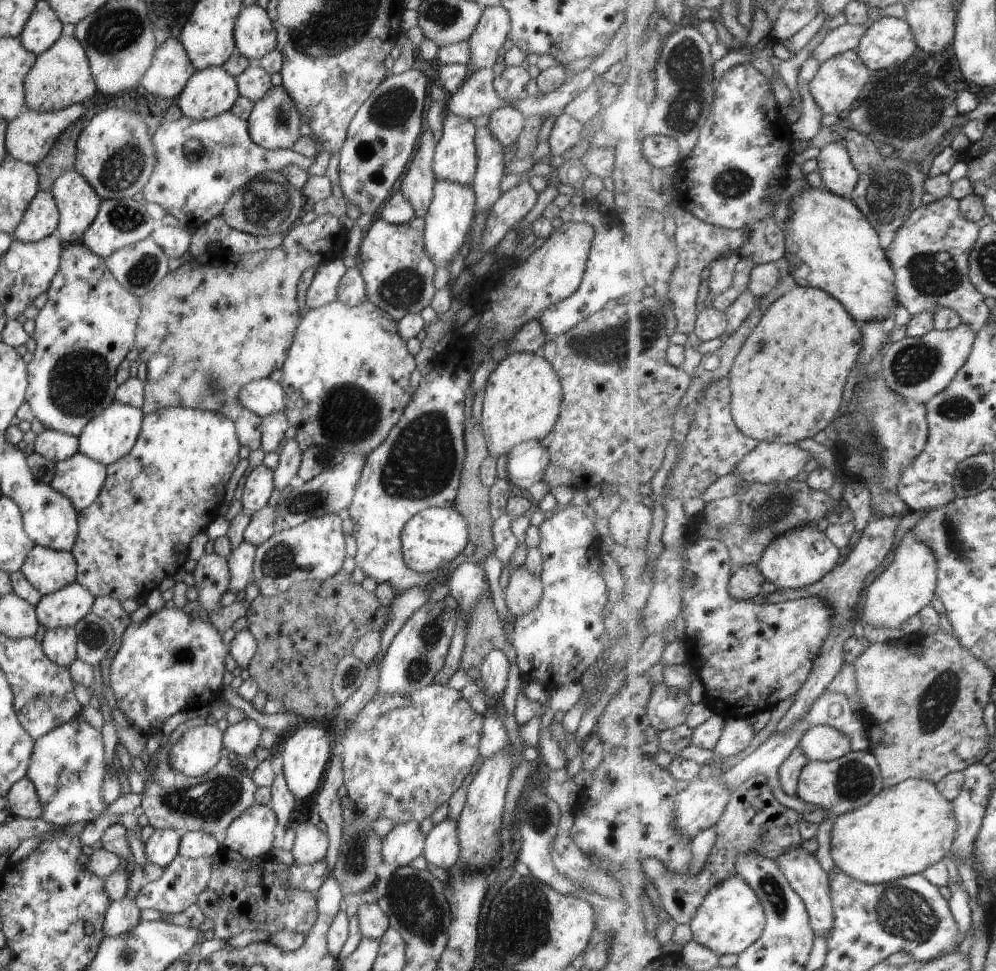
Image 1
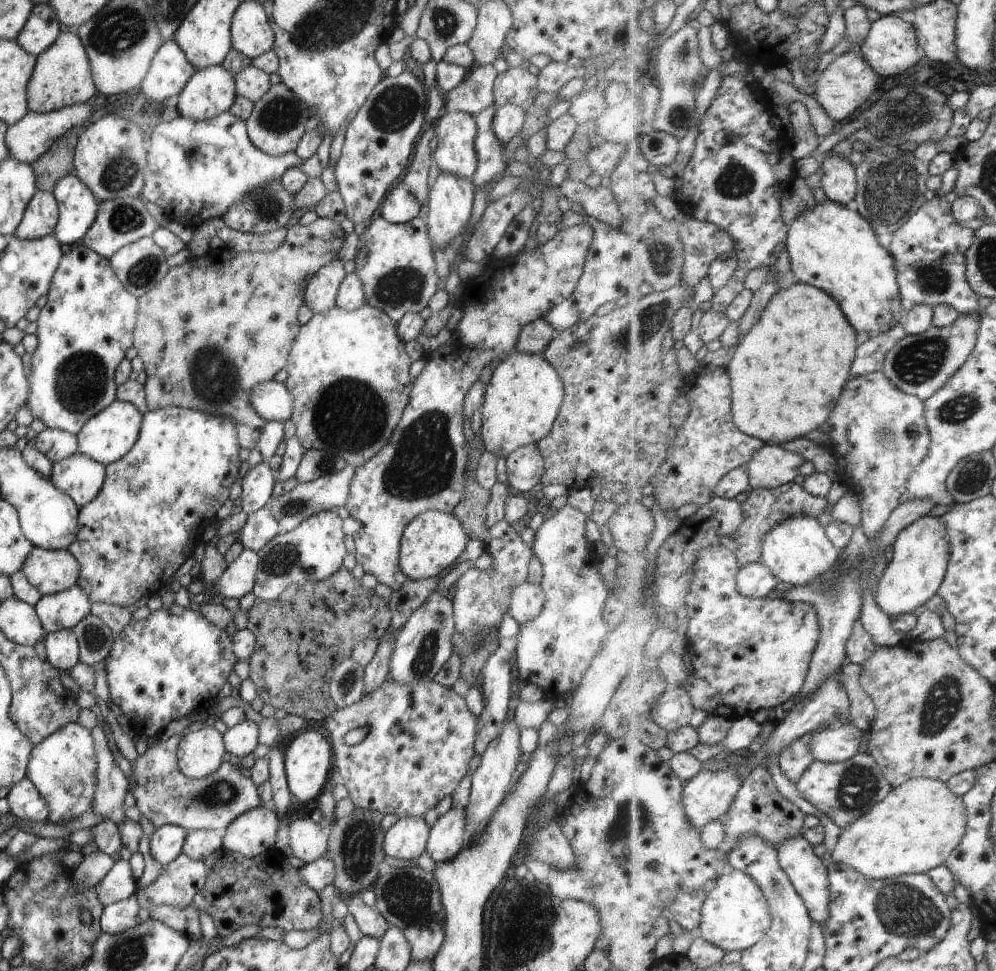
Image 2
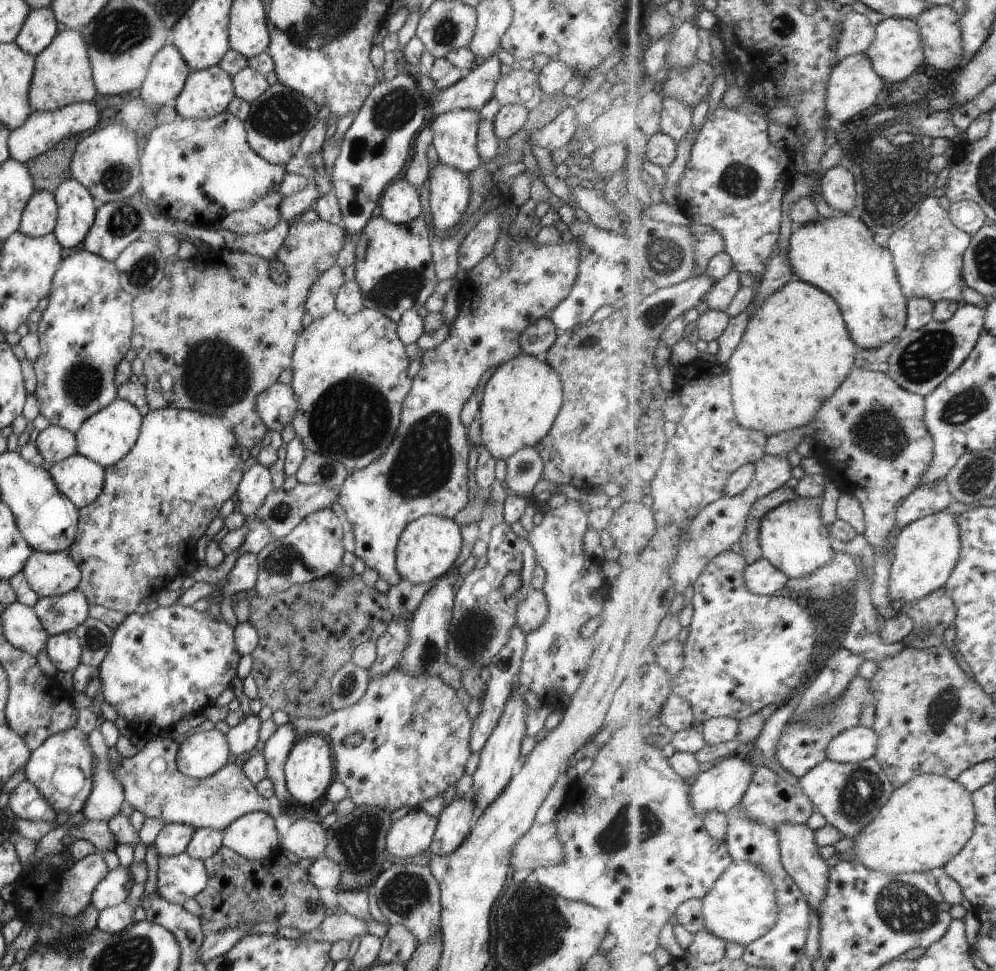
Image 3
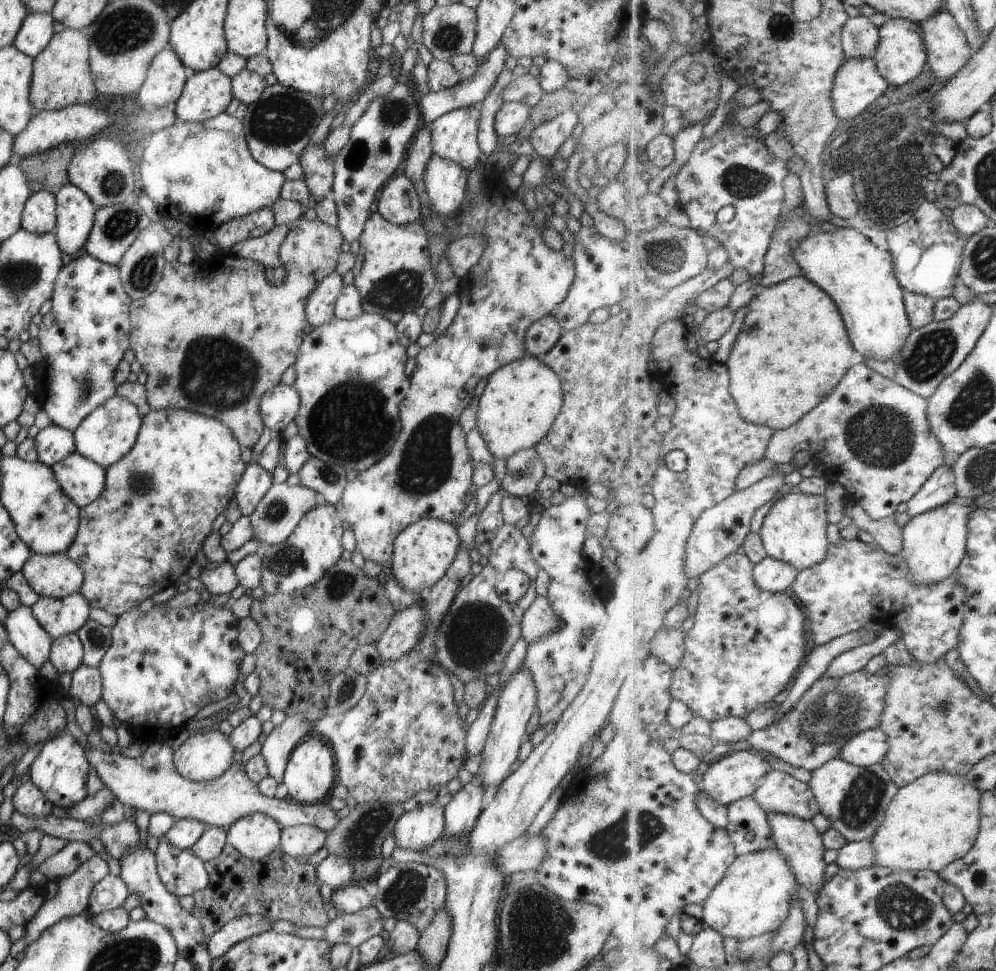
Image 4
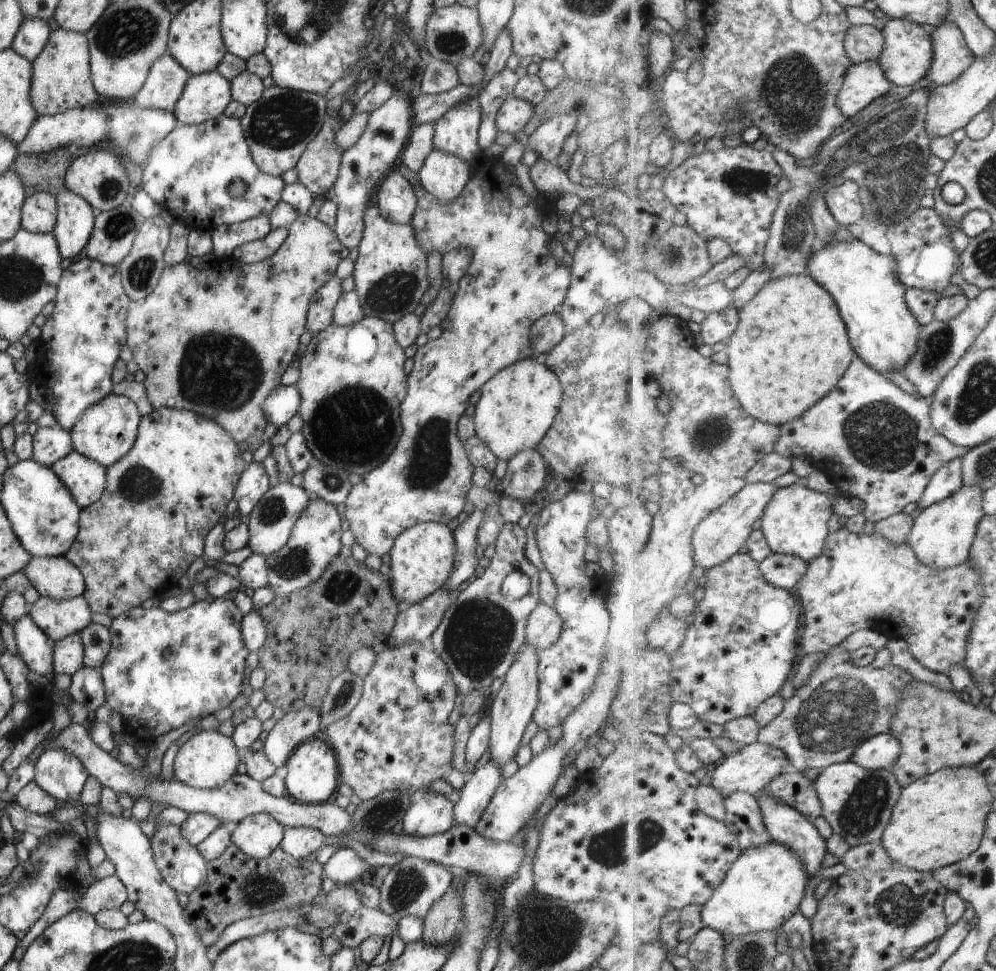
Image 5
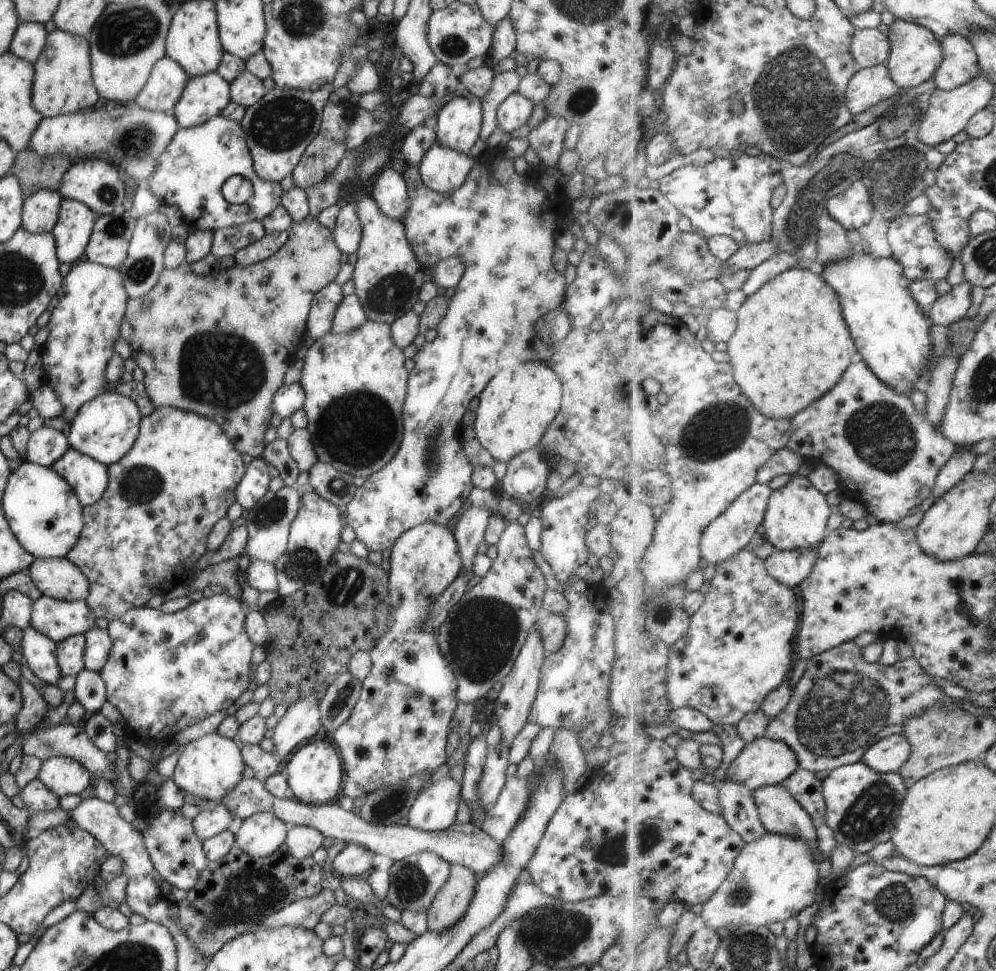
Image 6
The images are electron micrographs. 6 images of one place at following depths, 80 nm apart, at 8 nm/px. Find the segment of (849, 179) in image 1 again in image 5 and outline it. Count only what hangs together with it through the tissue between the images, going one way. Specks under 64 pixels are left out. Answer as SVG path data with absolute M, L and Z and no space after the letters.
M845 181L842 185L827 192L826 203L833 216L843 226L851 226L865 216L859 194L859 184L854 181Z

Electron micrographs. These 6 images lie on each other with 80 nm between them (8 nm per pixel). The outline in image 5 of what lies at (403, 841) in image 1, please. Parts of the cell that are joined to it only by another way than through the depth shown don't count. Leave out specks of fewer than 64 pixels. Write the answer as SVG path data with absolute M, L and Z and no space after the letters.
M430 790L419 802L411 803L402 818L402 832L418 837L447 830L453 823L454 804L443 794Z

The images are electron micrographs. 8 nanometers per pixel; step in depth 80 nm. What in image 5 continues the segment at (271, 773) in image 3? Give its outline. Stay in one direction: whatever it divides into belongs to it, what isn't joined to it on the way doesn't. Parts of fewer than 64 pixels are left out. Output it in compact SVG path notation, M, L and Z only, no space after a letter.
M309 706L285 713L263 742L265 758L275 768L283 766L299 743L311 739L320 730L320 720L318 710Z

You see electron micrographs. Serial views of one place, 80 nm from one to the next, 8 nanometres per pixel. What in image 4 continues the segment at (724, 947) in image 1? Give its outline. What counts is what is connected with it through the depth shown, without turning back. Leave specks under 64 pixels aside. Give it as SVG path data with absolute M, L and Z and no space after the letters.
M778 848L747 853L730 866L726 876L703 903L703 920L707 927L739 942L775 932L790 917L799 888L798 876Z

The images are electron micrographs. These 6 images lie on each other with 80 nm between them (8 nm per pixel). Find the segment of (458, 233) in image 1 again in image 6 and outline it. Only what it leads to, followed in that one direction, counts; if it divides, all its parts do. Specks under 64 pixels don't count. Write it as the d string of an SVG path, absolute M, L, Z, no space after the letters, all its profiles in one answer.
M435 141L423 154L417 166L419 180L427 190L449 194L465 182L473 164L474 159L468 154L455 152Z

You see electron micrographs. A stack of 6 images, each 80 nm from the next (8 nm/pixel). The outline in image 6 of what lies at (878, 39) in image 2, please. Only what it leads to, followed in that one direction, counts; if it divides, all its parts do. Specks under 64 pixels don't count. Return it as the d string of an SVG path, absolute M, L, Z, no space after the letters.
M895 19L889 27L887 38L891 46L891 57L885 66L891 72L891 80L899 88L915 88L930 80L929 78L934 78L943 62L943 48L940 39L933 31L918 23Z

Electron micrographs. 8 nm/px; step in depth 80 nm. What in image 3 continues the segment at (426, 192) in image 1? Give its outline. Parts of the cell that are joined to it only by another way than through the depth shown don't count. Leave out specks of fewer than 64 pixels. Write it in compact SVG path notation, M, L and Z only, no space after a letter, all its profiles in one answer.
M425 127L417 133L412 147L413 154L411 154L407 168L405 168L404 179L415 188L418 188L430 175L428 172L430 170L429 160L427 159L427 146L429 144L432 144L432 132L429 127Z

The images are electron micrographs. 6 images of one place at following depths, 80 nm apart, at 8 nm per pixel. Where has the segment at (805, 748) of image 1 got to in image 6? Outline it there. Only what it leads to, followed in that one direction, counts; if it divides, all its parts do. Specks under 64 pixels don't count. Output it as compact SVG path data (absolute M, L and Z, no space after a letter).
M892 735L875 742L863 756L871 770L879 773L899 773L901 766L911 758L911 744L901 735Z

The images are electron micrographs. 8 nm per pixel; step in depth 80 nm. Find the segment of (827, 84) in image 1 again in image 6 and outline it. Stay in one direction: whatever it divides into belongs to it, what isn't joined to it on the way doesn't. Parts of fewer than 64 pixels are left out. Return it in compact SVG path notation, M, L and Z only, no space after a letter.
M885 65L859 68L847 88L847 108L857 116L879 102L897 98L902 90L891 80L891 72Z

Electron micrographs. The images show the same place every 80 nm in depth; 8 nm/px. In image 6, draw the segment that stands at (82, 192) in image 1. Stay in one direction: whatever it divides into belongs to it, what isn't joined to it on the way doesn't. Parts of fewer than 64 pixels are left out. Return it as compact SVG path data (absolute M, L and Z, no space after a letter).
M61 198L57 223L50 231L59 263L73 264L84 253L96 217L85 204Z

